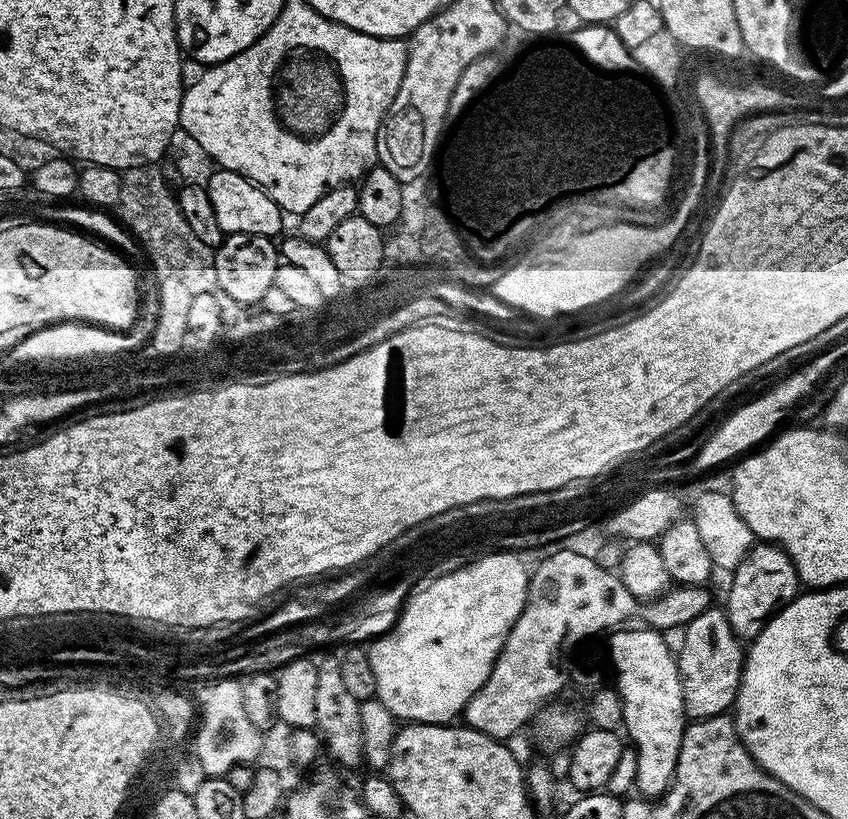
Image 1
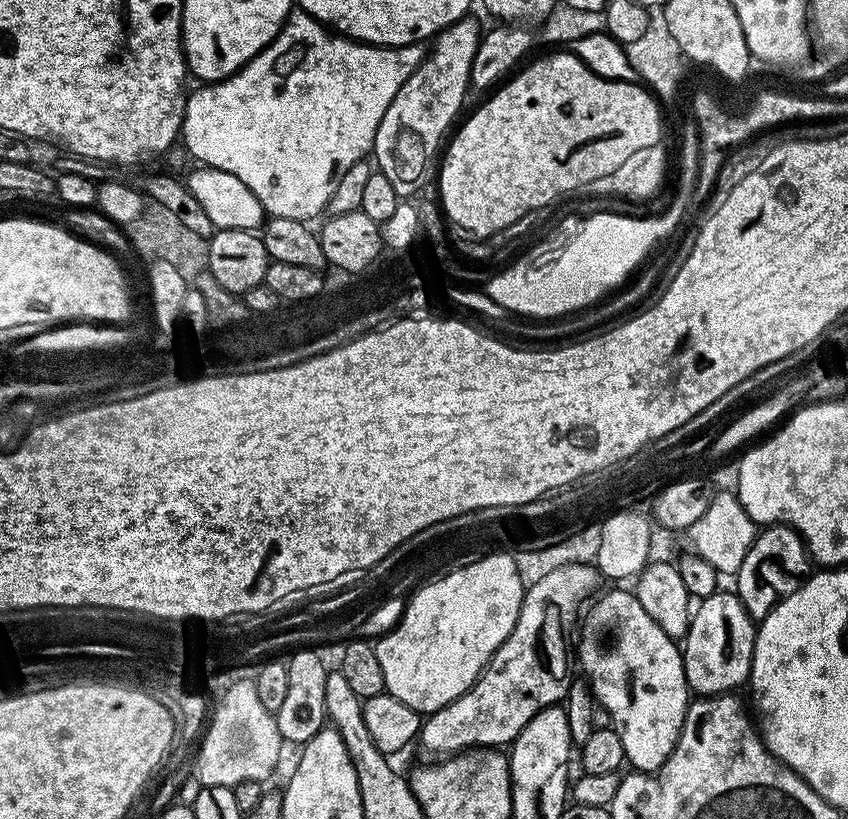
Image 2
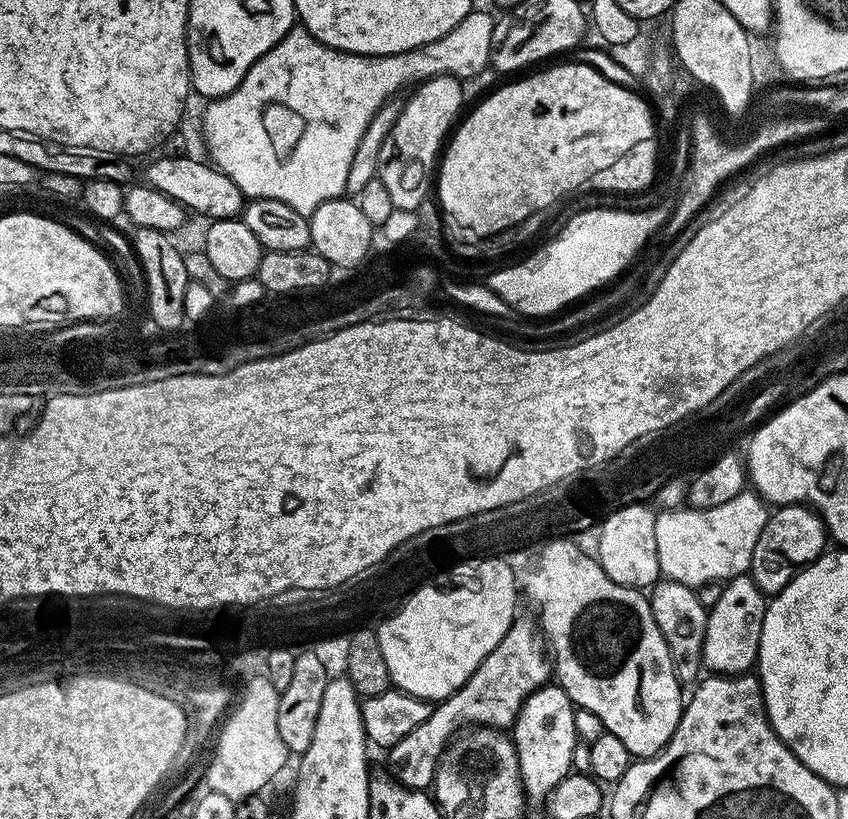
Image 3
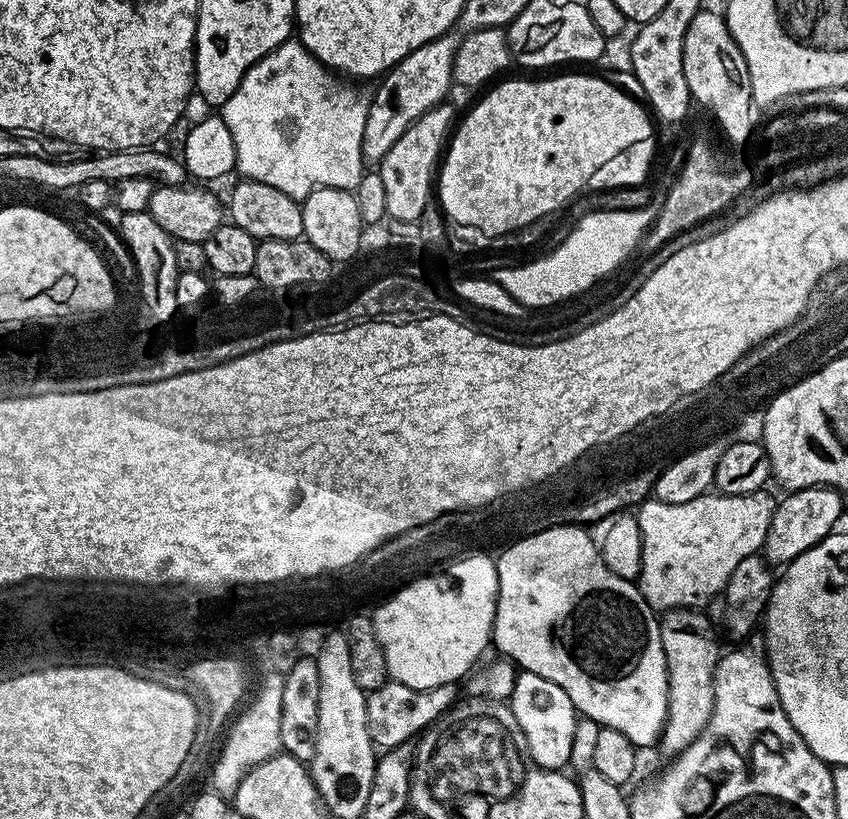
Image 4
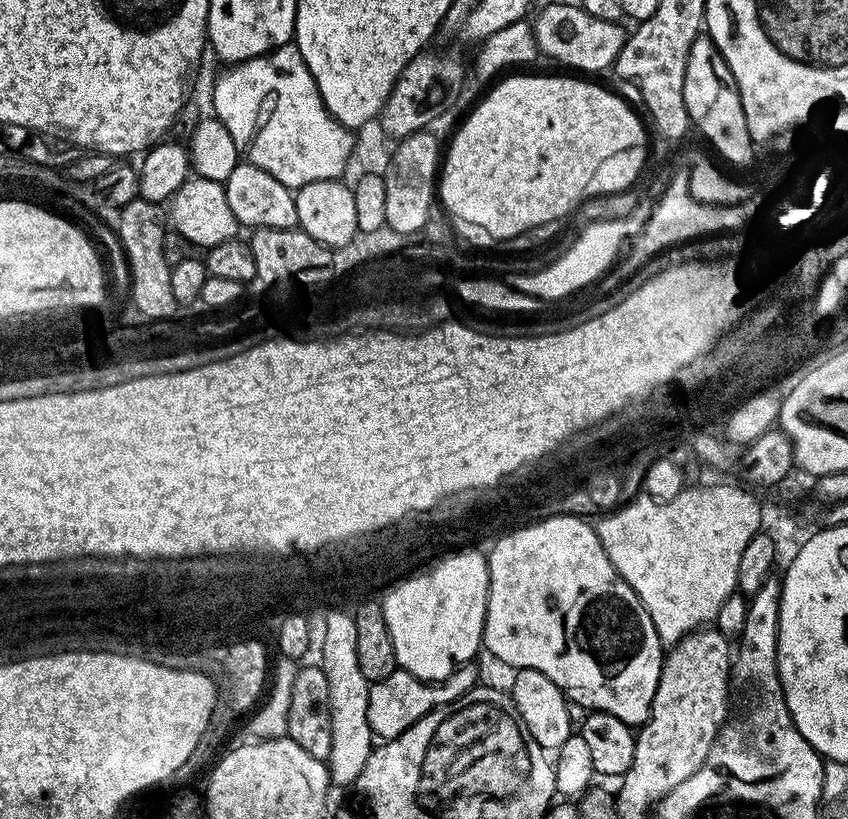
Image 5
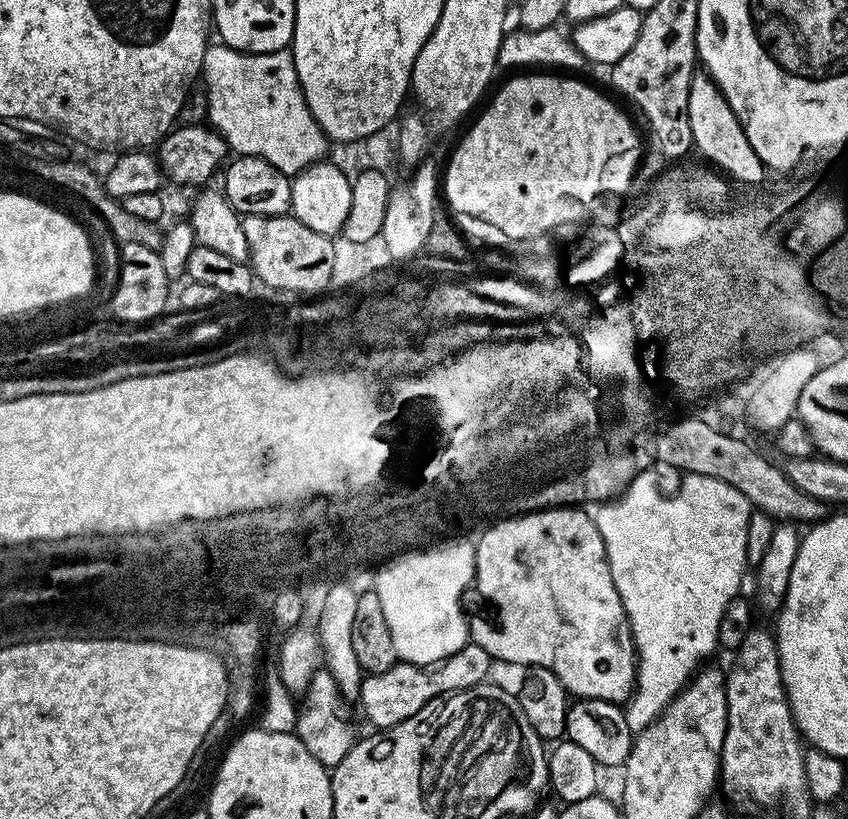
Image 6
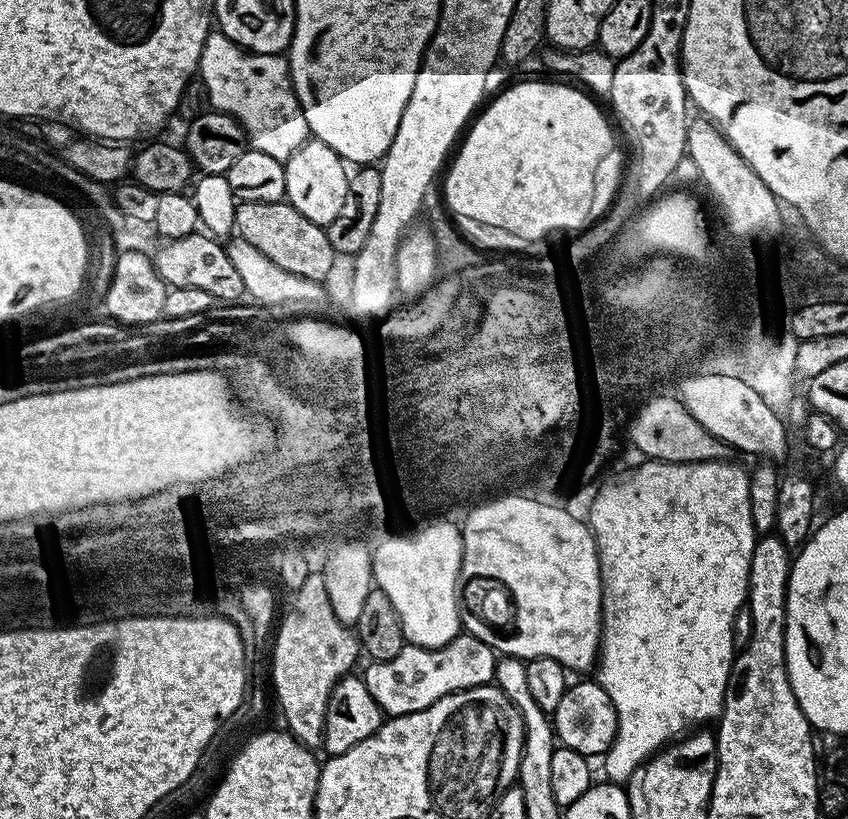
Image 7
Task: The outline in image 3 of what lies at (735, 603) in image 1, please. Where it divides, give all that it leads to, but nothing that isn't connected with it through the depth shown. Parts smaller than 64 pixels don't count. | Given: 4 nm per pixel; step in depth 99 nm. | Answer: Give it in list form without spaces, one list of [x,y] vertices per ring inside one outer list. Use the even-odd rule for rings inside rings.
[[[781,504],[769,515],[758,542],[754,542],[754,554],[750,575],[765,597],[771,598],[796,577],[800,569],[813,564],[823,556],[830,537],[823,520],[807,504]]]

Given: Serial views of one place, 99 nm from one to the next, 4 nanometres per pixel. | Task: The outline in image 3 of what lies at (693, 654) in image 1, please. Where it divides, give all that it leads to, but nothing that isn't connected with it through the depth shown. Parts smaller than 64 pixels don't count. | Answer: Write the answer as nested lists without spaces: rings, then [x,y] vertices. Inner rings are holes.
[[[751,575],[733,576],[721,587],[718,602],[707,609],[705,640],[702,642],[703,667],[717,676],[738,676],[753,671],[760,655],[762,622],[766,597]]]

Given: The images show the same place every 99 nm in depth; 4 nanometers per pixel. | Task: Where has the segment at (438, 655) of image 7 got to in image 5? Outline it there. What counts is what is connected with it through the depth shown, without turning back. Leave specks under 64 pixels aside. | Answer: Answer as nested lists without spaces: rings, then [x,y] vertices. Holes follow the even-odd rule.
[[[469,662],[460,665],[456,671],[451,672],[445,680],[429,682],[420,680],[414,674],[398,670],[390,674],[390,678],[375,681],[368,689],[366,702],[366,718],[370,722],[373,737],[387,742],[401,736],[414,722],[418,722],[426,714],[437,711],[443,704],[454,702],[465,696],[472,688],[477,687],[480,672],[475,668],[475,663]]]

